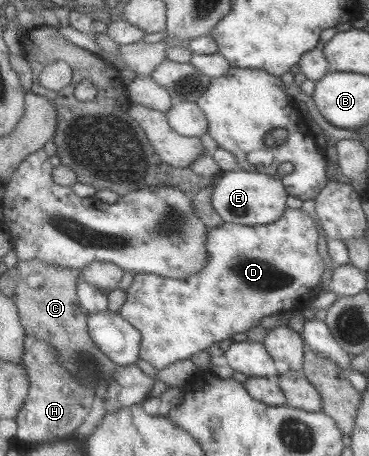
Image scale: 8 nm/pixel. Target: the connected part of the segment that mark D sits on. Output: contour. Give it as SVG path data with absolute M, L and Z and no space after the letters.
M287 206L283 215L267 225L223 223L208 229L206 248L208 260L197 273L185 279L161 277L150 273L130 274L126 298L118 311L141 334L139 357L158 370L190 358L210 345L232 338L235 333L247 332L260 325L261 319L279 311L295 309L322 291L321 275L324 261L317 252L319 230L306 212Z

